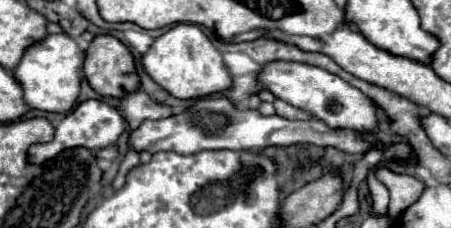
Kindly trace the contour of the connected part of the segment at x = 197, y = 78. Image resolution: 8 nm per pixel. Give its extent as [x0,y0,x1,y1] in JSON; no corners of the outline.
[141,25,233,99]

